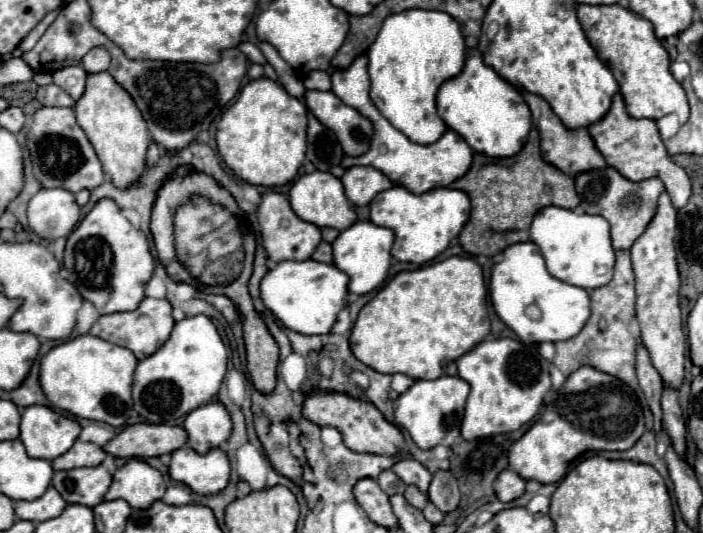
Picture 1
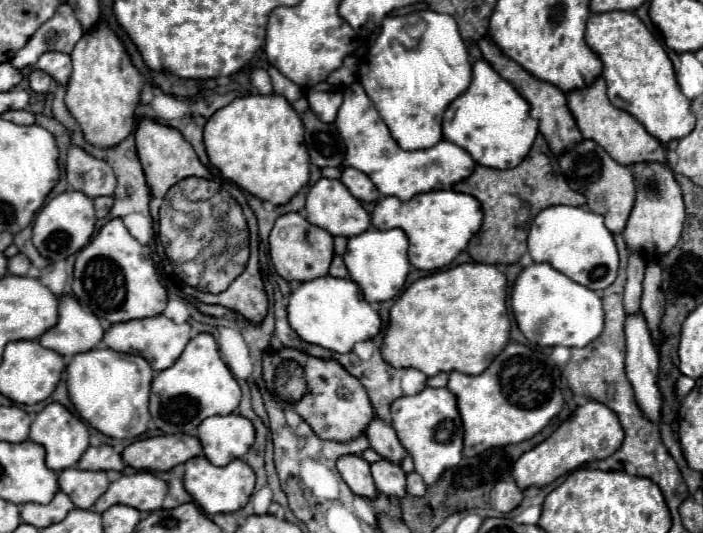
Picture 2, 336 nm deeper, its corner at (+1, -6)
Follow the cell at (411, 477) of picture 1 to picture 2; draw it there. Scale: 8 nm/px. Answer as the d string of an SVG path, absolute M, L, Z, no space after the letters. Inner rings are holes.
M377 415L369 421L369 425L365 427L365 435L371 443L371 447L389 461L399 463L401 457L405 455L405 449L401 447L401 441L397 437L397 433L393 431L391 425L387 425L383 419L379 419Z

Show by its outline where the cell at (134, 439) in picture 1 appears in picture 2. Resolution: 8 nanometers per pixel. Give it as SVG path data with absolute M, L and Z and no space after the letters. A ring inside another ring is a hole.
M175 433L175 435L159 435L151 439L141 439L125 447L123 461L133 469L145 471L171 471L175 465L181 465L197 455L201 455L203 447L197 437Z

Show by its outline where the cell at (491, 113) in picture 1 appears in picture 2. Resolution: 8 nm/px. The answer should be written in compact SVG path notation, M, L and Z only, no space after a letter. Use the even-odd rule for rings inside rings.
M481 59L473 65L473 81L469 89L459 95L443 115L443 137L463 147L479 165L511 169L525 159L537 135L537 121L529 111L529 103L515 91L515 87Z

